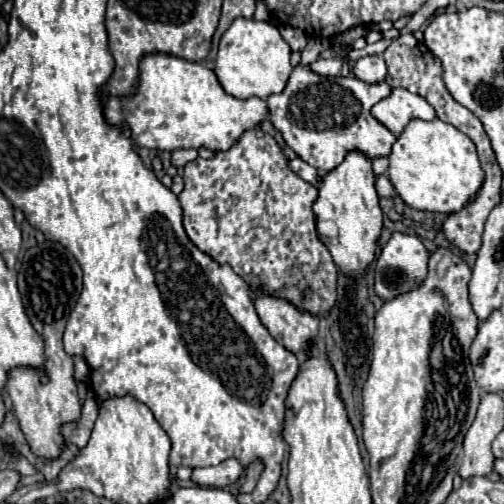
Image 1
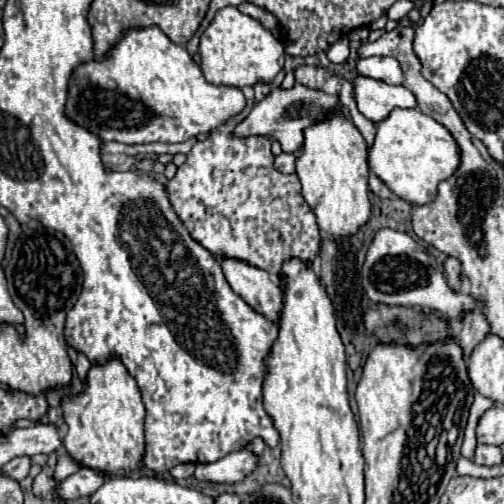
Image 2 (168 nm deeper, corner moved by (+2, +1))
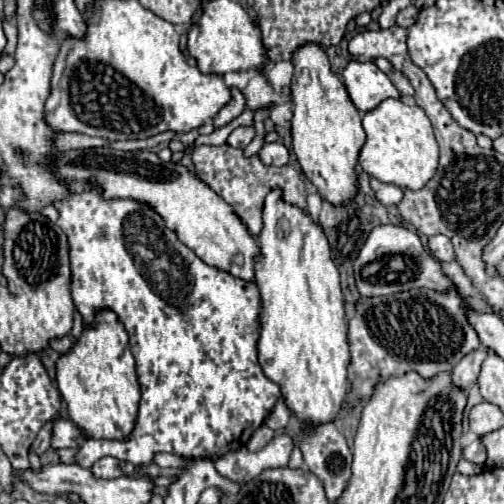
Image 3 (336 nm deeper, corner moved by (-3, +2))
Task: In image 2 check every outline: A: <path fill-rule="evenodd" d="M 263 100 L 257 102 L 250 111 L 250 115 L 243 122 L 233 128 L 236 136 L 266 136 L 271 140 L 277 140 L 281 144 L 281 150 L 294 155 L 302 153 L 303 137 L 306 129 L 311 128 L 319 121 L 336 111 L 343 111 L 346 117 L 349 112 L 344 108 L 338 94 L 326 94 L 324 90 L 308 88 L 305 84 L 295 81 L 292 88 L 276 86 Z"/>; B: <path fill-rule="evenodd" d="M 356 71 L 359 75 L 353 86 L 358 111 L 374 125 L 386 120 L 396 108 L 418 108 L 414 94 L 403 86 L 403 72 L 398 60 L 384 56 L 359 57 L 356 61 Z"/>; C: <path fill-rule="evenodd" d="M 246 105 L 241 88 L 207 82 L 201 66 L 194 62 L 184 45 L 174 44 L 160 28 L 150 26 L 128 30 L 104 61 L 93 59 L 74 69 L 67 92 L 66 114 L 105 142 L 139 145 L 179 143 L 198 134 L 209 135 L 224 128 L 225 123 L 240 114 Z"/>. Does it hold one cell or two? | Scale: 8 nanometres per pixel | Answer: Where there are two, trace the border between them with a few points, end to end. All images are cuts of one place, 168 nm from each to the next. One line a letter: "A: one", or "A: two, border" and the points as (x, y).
A: one
B: two, border (359, 75), (365, 75), (386, 83), (402, 85)
C: one

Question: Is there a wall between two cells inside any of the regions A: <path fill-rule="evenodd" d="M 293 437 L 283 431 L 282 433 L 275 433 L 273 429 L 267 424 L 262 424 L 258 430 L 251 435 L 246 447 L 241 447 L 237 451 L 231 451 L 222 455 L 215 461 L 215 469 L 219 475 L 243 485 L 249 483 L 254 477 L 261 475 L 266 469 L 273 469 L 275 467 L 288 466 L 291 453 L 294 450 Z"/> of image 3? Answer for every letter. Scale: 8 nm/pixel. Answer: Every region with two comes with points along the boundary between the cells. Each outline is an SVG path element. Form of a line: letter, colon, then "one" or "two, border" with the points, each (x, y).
A: two, border (275, 433), (258, 450), (251, 451), (245, 448)

